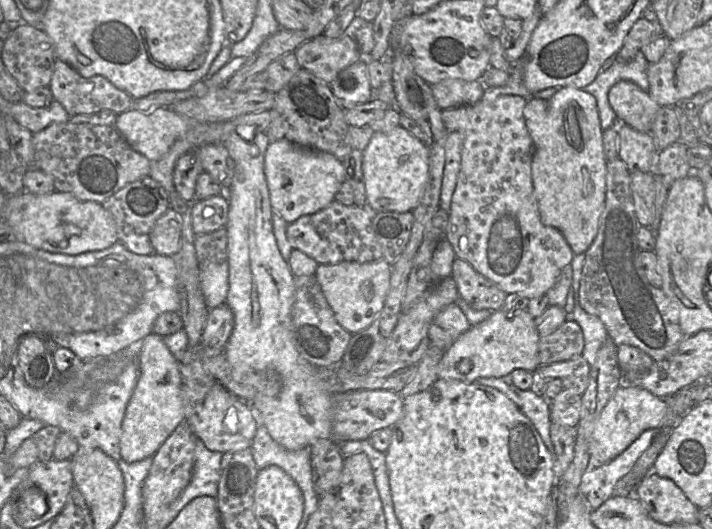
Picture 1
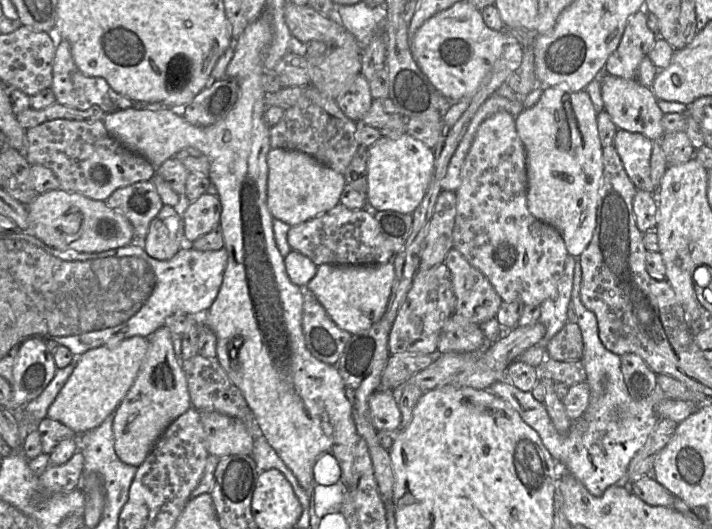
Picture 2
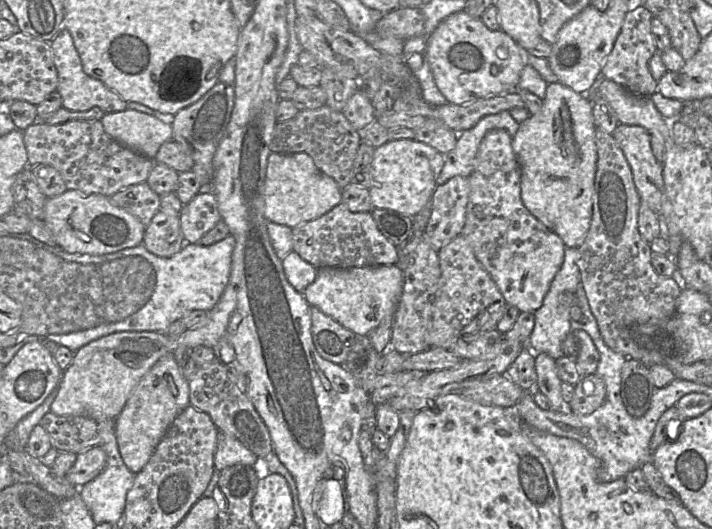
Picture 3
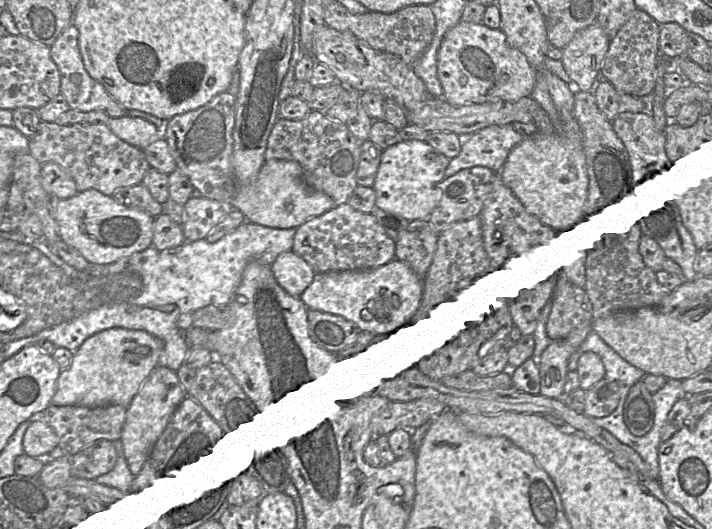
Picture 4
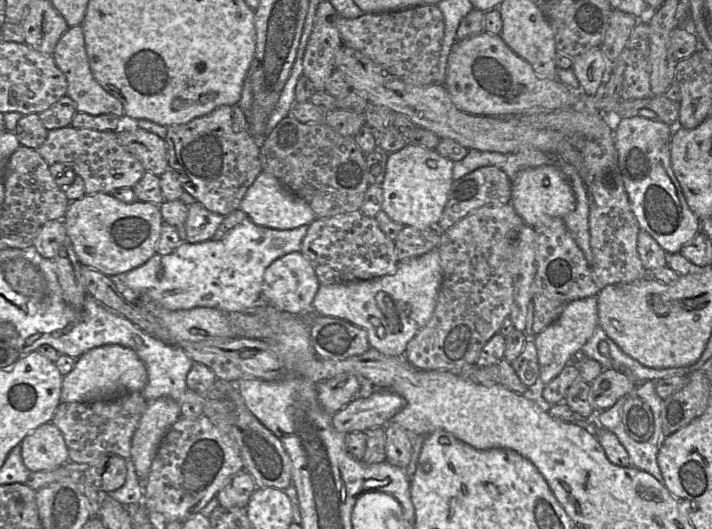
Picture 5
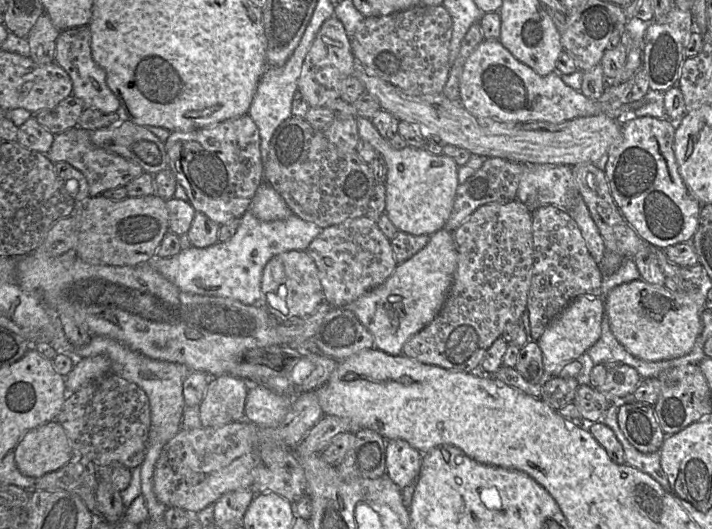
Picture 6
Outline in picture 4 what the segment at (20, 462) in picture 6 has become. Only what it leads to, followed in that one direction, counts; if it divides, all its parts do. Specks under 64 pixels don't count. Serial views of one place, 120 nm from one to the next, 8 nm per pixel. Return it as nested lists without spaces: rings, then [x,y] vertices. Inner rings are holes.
[[[34,421],[24,435],[24,452],[26,455],[46,460],[49,454],[59,446],[59,438],[46,421]]]

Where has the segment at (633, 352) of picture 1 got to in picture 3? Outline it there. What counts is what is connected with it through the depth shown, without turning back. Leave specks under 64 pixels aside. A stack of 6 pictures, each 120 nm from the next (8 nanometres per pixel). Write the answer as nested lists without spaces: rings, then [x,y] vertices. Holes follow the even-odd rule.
[[[628,358],[622,367],[621,377],[621,398],[627,413],[633,418],[644,416],[655,387],[648,367]]]

